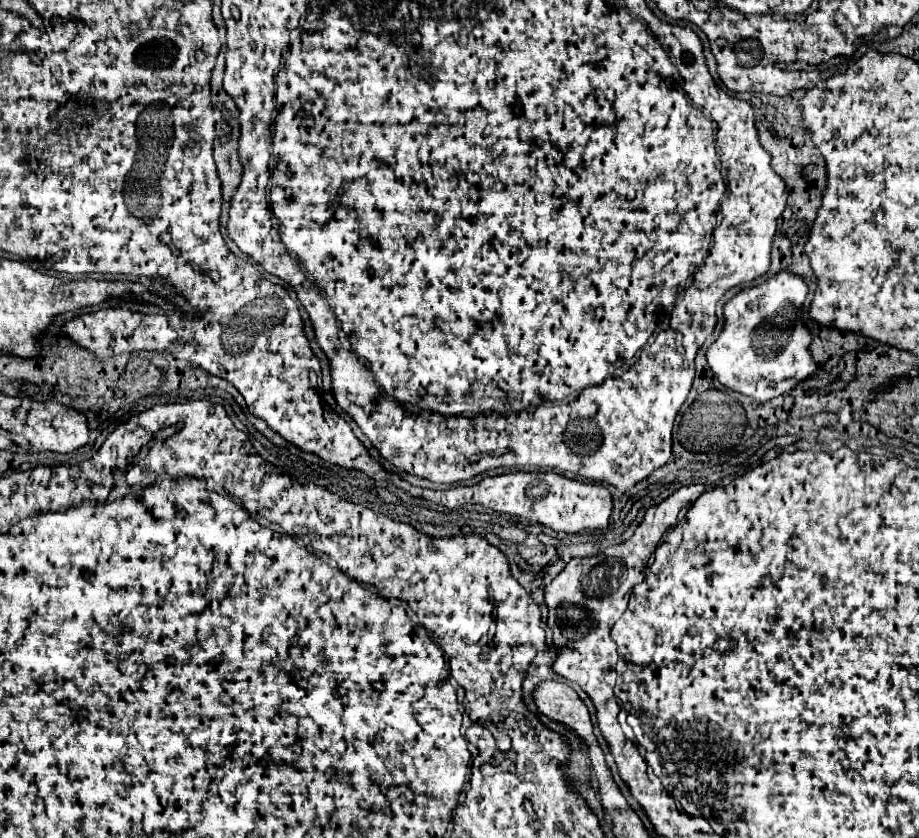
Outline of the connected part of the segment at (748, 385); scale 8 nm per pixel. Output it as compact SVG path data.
M776 274L764 284L742 290L724 304L722 334L706 350L708 364L724 386L766 402L816 374L816 364L808 352L812 334L802 324L802 302L806 294L808 286L802 278Z

